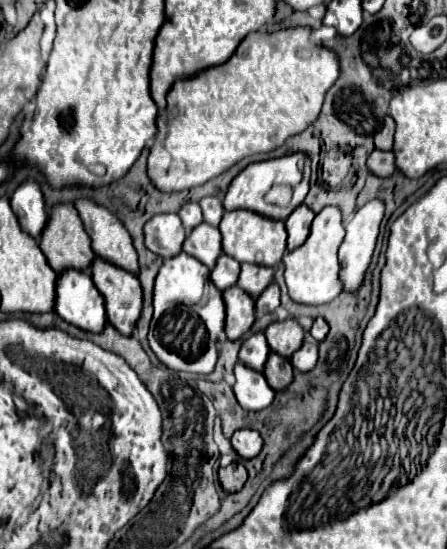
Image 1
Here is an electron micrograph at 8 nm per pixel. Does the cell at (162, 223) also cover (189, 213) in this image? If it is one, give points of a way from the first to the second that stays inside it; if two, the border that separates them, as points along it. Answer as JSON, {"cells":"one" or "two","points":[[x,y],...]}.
{"cells":"two","points":[[178,213],[178,216],[180,216],[180,220],[182,221],[182,224],[184,225],[184,228],[186,229],[187,233]]}

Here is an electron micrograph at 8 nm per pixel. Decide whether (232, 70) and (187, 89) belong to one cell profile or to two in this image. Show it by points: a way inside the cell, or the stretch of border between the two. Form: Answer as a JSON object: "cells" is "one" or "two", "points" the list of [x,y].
{"cells":"one","points":[[207,75]]}

